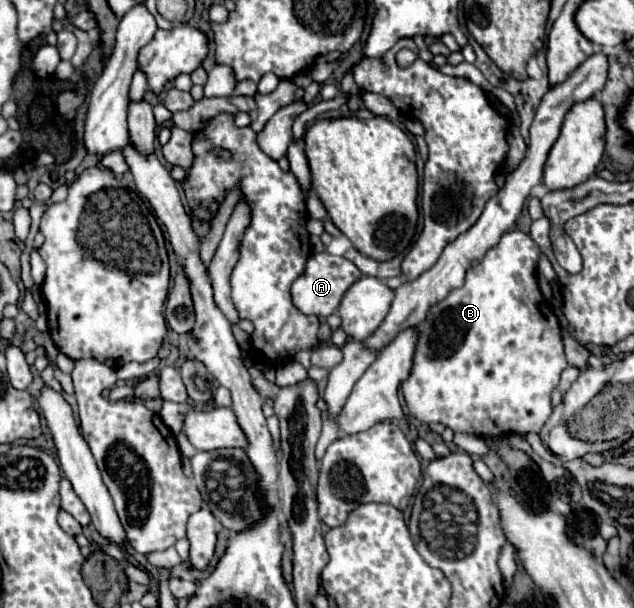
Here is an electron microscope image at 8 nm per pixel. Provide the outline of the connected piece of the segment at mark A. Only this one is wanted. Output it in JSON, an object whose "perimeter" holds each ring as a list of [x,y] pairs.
{"perimeter":[[[315,252],[309,256],[305,272],[293,282],[291,286],[291,296],[293,304],[303,312],[303,314],[315,314],[315,316],[329,316],[337,310],[345,290],[361,276],[359,268],[345,260],[343,256],[333,256],[329,252]]]}

